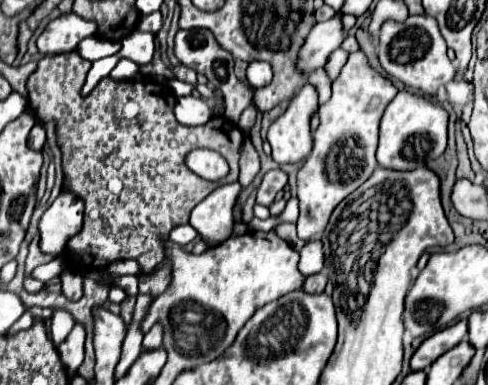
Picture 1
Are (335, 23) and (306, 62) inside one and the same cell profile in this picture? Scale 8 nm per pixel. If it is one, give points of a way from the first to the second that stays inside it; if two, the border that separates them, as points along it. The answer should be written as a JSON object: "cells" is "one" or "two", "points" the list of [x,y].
{"cells":"one","points":[[316,58]]}

